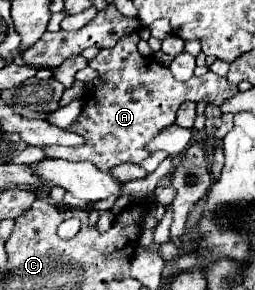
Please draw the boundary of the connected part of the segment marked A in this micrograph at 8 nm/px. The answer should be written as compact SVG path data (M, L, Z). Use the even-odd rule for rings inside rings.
M131 33L129 37L123 37L113 49L101 49L97 53L97 57L91 59L89 67L97 71L97 77L105 85L103 85L103 89L93 91L91 97L87 97L83 101L81 115L69 127L69 131L81 135L85 139L85 143L81 147L43 147L43 153L47 157L65 159L65 161L91 161L95 167L99 167L99 171L109 171L111 167L117 167L121 163L141 163L149 155L143 149L145 143L151 141L161 129L175 123L175 113L181 103L185 103L185 101L199 103L201 99L209 99L211 103L221 105L223 101L227 101L239 93L239 89L235 85L229 85L229 81L225 77L219 77L211 71L207 71L203 77L193 77L191 81L181 83L181 81L173 79L173 75L167 67L163 67L161 63L155 63L153 57L139 55L137 43L139 43L139 35Z

